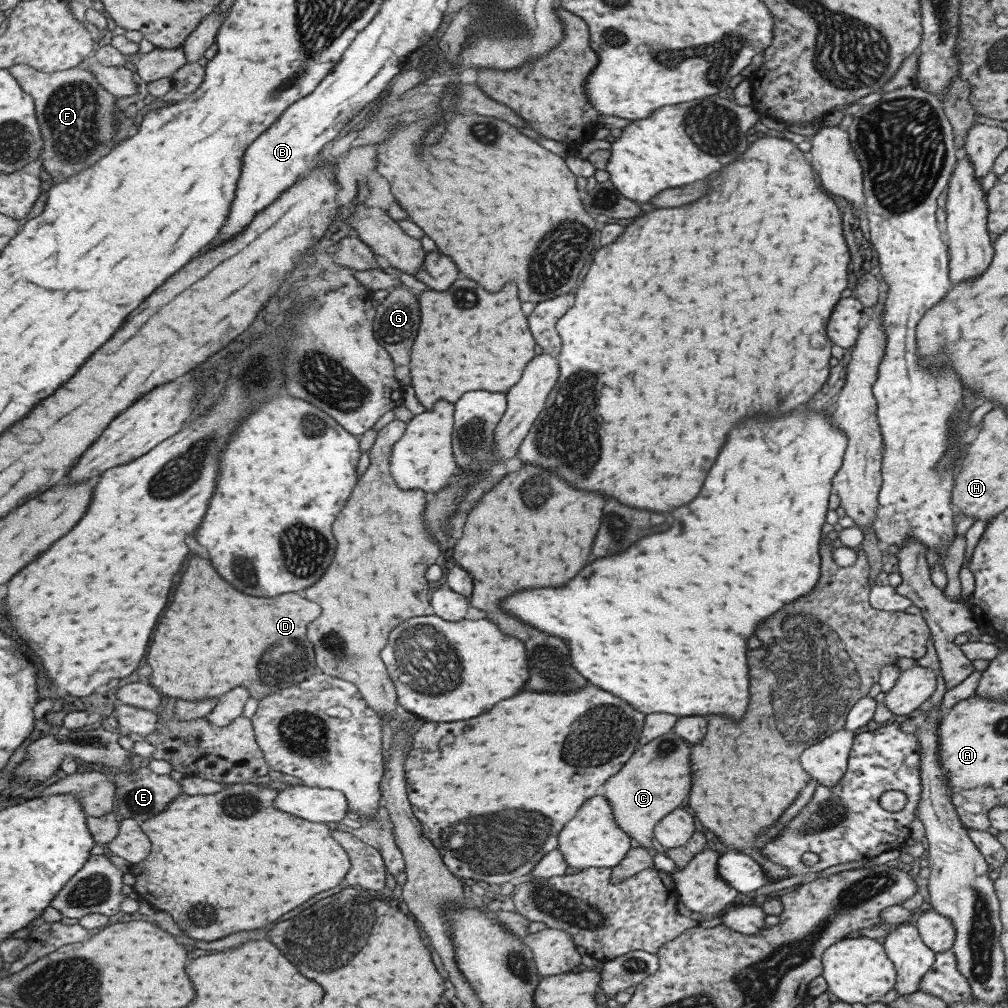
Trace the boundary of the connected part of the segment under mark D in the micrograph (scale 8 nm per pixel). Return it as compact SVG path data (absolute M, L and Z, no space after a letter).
M193 556L185 564L183 580L173 594L173 602L157 626L153 646L149 648L149 666L153 668L153 684L164 695L190 701L223 697L237 686L247 686L252 698L261 702L270 694L295 686L318 672L313 644L307 638L307 626L321 616L321 606L299 594L281 594L281 598L257 598L239 592L233 584L219 576L213 564Z

